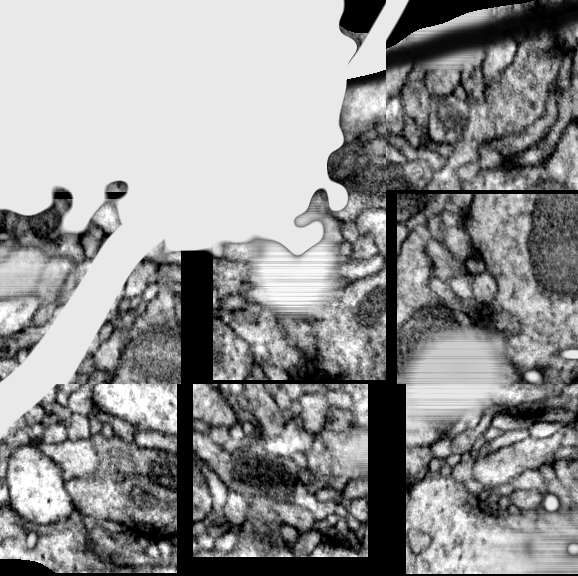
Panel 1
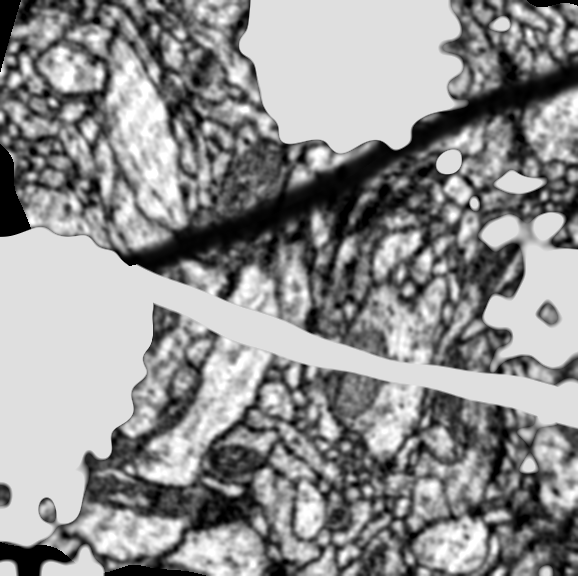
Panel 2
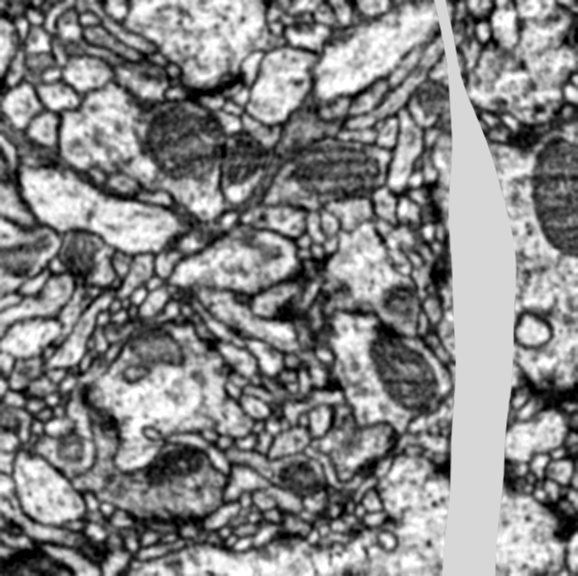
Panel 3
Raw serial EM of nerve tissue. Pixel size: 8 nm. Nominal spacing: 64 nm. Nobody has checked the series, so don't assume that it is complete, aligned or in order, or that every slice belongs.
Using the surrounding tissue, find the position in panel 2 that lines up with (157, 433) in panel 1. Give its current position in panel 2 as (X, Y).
(422, 402)

